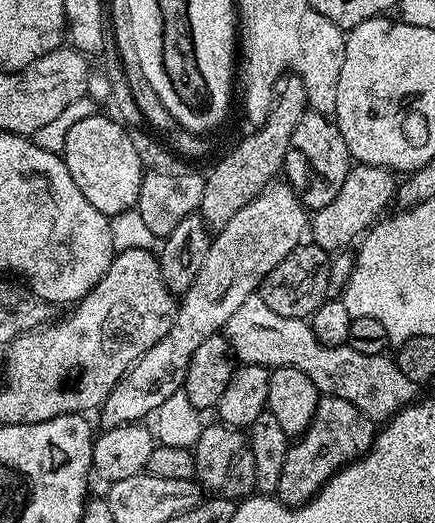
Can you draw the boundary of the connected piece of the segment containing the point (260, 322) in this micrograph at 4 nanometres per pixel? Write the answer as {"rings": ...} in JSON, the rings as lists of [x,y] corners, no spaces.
{"rings":[[[258,294],[241,302],[239,309],[229,318],[225,335],[236,361],[243,364],[260,364],[268,370],[301,370],[318,386],[322,395],[345,398],[345,402],[353,402],[357,410],[361,410],[373,421],[390,421],[396,412],[416,399],[417,386],[408,376],[401,374],[394,359],[387,360],[386,355],[366,356],[350,346],[324,348],[313,334],[307,320],[285,318],[276,314],[274,310],[269,310],[269,306],[265,306]]]}

